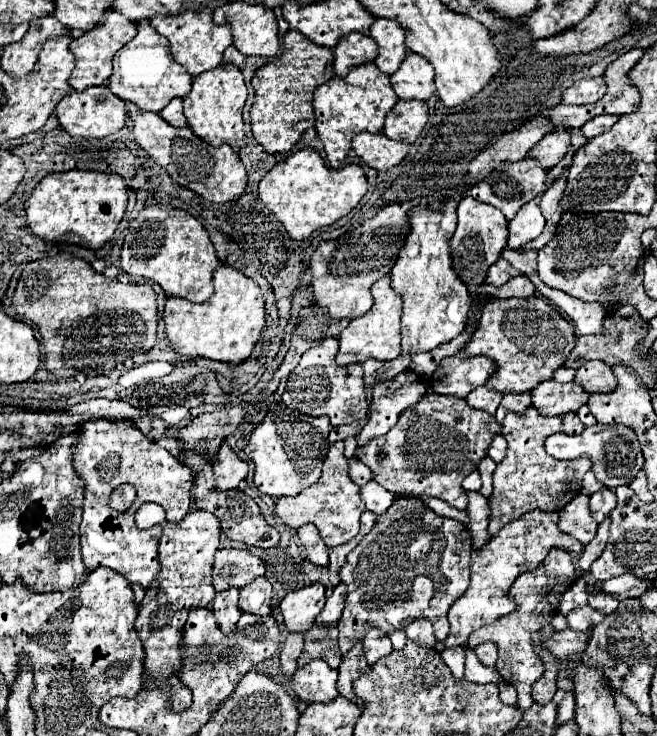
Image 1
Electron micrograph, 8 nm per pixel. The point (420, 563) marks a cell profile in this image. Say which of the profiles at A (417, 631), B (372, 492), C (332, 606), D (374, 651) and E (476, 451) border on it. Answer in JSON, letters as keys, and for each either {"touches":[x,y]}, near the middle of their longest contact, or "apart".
{"A":{"touches":[423,618]},"B":{"touches":[387,508]},"C":{"touches":[344,601]},"D":{"touches":[372,627]},"E":{"touches":[408,496]}}

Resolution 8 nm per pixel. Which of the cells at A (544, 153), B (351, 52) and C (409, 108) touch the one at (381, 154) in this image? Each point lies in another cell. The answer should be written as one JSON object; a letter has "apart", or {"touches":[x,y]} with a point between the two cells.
{"A":"apart","B":"apart","C":{"touches":[394,139]}}

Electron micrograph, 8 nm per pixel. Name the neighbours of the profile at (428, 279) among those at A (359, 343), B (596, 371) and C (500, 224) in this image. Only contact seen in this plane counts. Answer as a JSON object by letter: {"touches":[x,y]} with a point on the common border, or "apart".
{"A":{"touches":[400,311]},"B":"apart","C":{"touches":[450,251]}}

